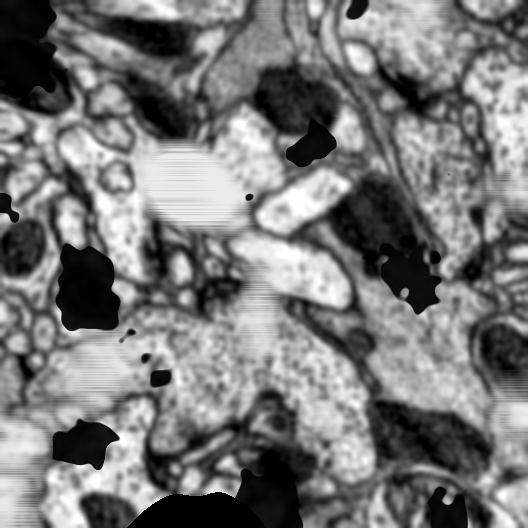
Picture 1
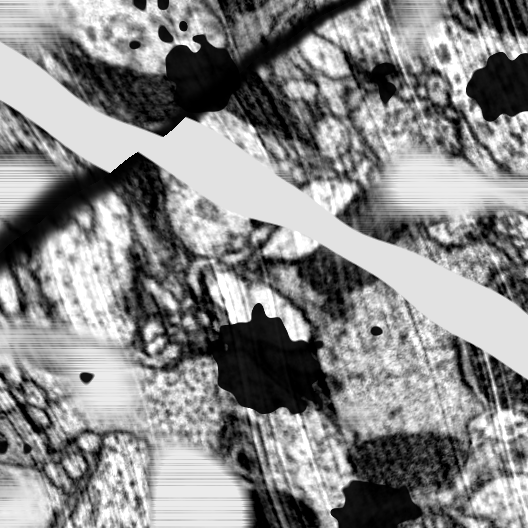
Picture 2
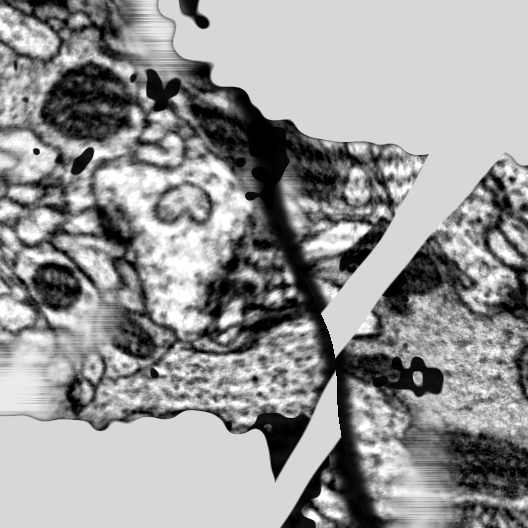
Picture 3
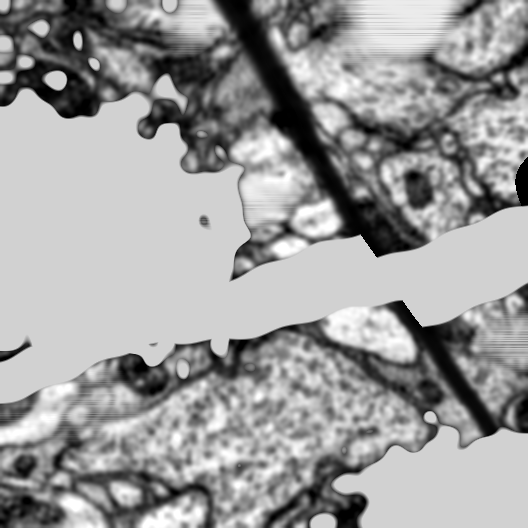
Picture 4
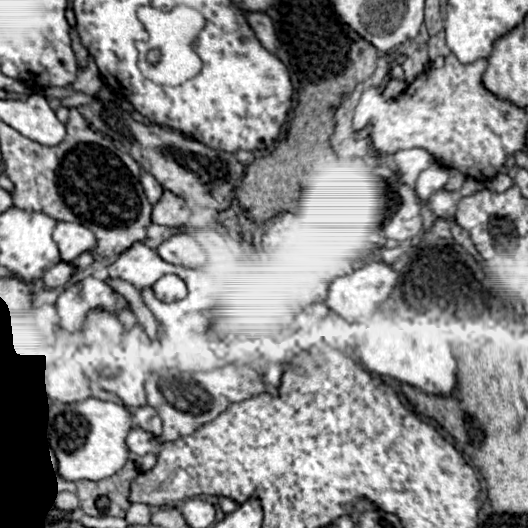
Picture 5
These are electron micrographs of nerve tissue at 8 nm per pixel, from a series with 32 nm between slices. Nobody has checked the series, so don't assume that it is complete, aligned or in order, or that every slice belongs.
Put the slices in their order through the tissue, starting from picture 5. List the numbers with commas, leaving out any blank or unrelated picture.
5, 4, 1, 3, 2

